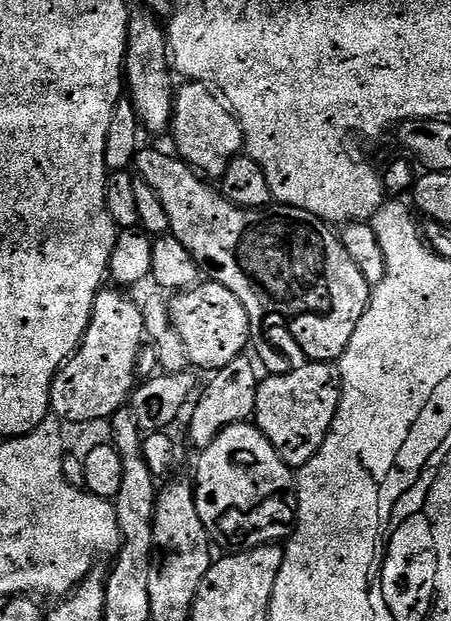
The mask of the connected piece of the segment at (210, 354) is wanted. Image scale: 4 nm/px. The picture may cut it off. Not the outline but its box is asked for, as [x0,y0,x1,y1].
[169,282,251,370]

